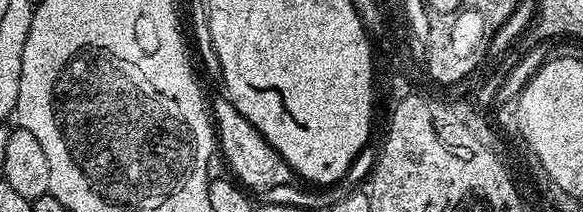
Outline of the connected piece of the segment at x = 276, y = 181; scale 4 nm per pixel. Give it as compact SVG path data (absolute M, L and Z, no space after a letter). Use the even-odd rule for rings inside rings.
M220 96L211 104L212 119L215 121L219 151L228 164L232 175L246 188L260 194L271 188L292 183L293 171L286 160L271 144L265 141L256 126L249 123L231 100Z

